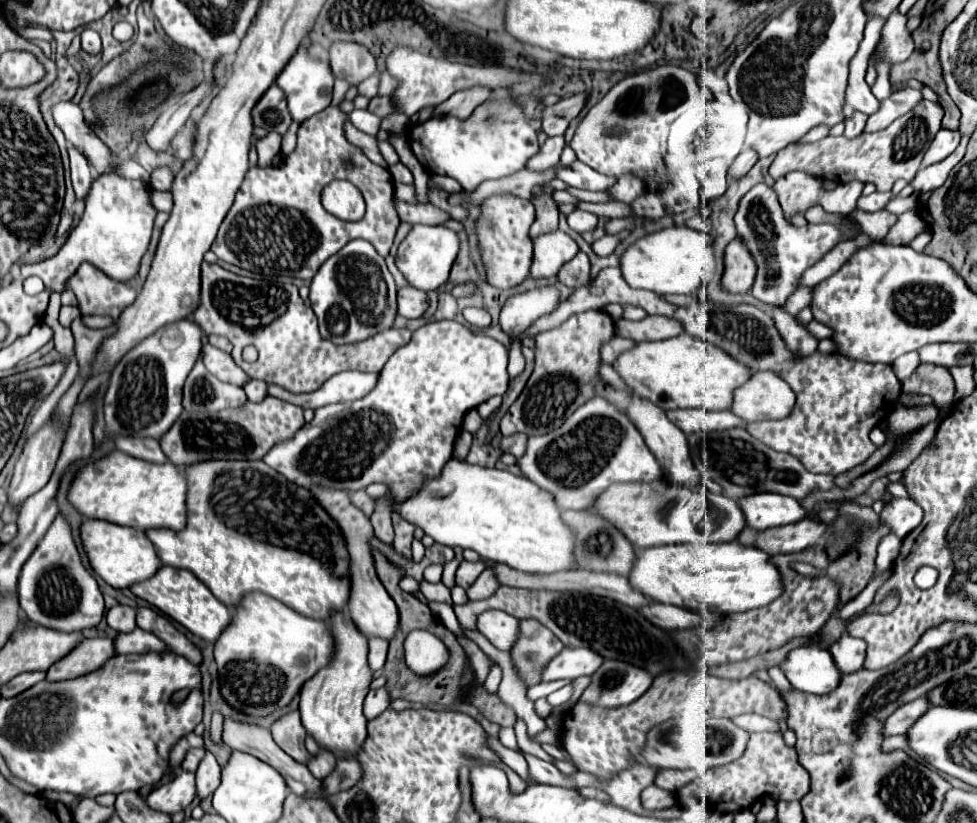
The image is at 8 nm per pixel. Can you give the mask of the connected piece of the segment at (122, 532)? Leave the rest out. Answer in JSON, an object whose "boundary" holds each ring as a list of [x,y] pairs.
{"boundary":[[[87,519],[83,523],[81,537],[83,537],[85,551],[89,553],[91,567],[95,569],[97,575],[103,577],[105,583],[109,583],[115,589],[125,589],[135,583],[147,581],[161,567],[161,559],[157,555],[157,549],[149,541],[147,533],[143,533],[143,531],[133,531],[129,527],[117,527],[115,523]]]}

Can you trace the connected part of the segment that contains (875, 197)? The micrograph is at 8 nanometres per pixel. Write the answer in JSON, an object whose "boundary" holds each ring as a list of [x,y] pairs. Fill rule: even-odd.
{"boundary":[[[875,191],[875,193],[867,195],[867,197],[859,197],[857,207],[863,209],[863,211],[879,211],[879,209],[885,209],[885,205],[891,201],[891,197],[893,197],[891,191],[887,191],[887,193]]]}

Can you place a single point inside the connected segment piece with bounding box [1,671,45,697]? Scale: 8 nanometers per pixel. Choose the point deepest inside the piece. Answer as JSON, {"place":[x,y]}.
{"place":[25,680]}

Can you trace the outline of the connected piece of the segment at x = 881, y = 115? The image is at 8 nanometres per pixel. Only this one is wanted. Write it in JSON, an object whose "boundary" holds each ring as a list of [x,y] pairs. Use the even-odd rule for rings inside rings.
{"boundary":[[[911,87],[893,91],[889,99],[881,101],[881,109],[875,115],[869,117],[869,121],[865,125],[865,131],[881,131],[881,129],[889,127],[895,119],[909,113],[921,99],[923,99],[921,91],[915,91]]]}

